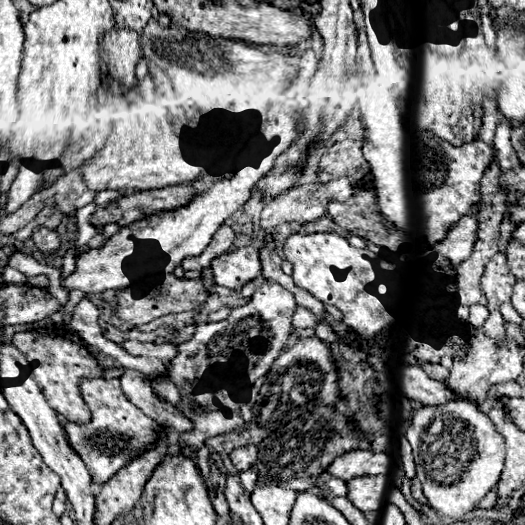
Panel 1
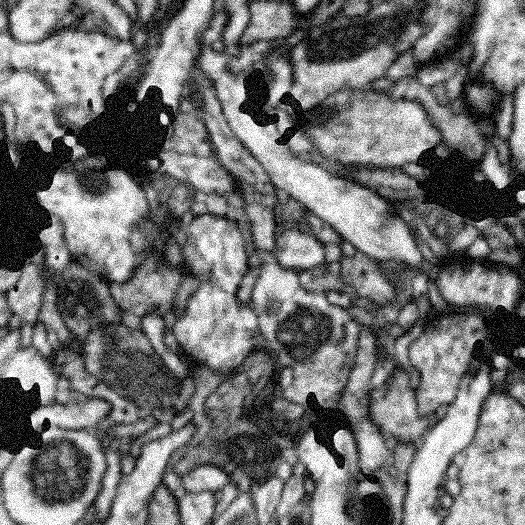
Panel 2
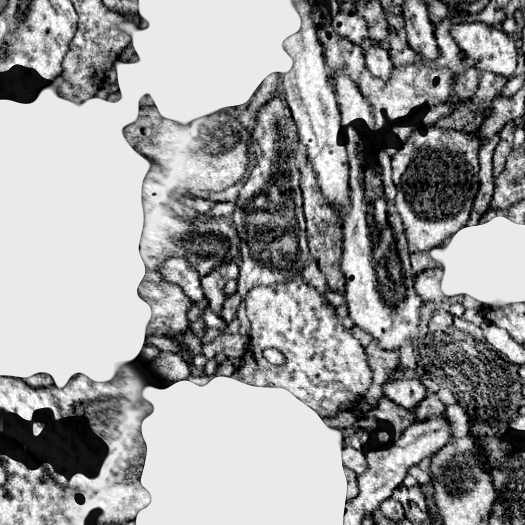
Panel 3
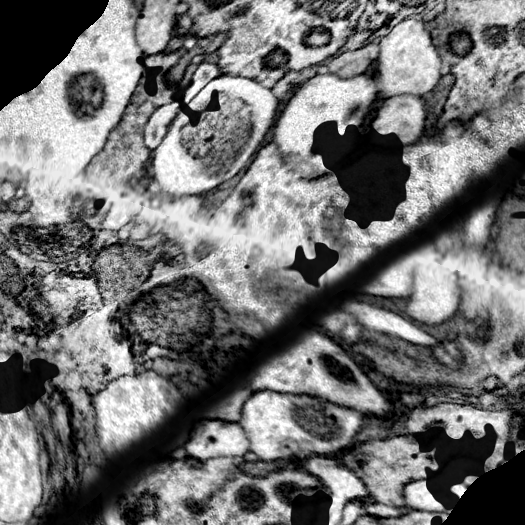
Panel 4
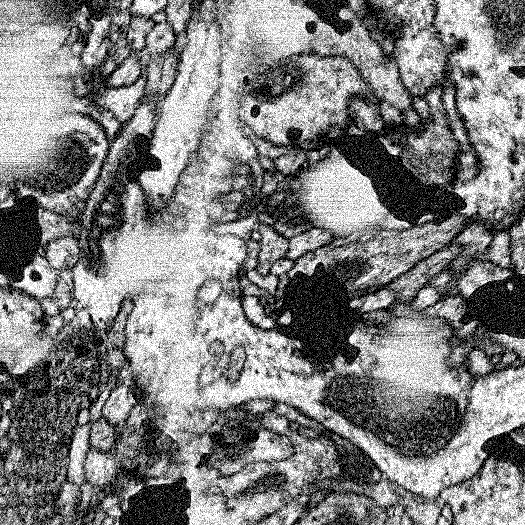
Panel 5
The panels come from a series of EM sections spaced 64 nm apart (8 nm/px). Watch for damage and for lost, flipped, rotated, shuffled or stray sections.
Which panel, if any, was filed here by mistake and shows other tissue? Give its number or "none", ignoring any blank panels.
4

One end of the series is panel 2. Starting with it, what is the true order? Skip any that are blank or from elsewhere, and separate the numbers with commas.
2, 1, 3, 5

